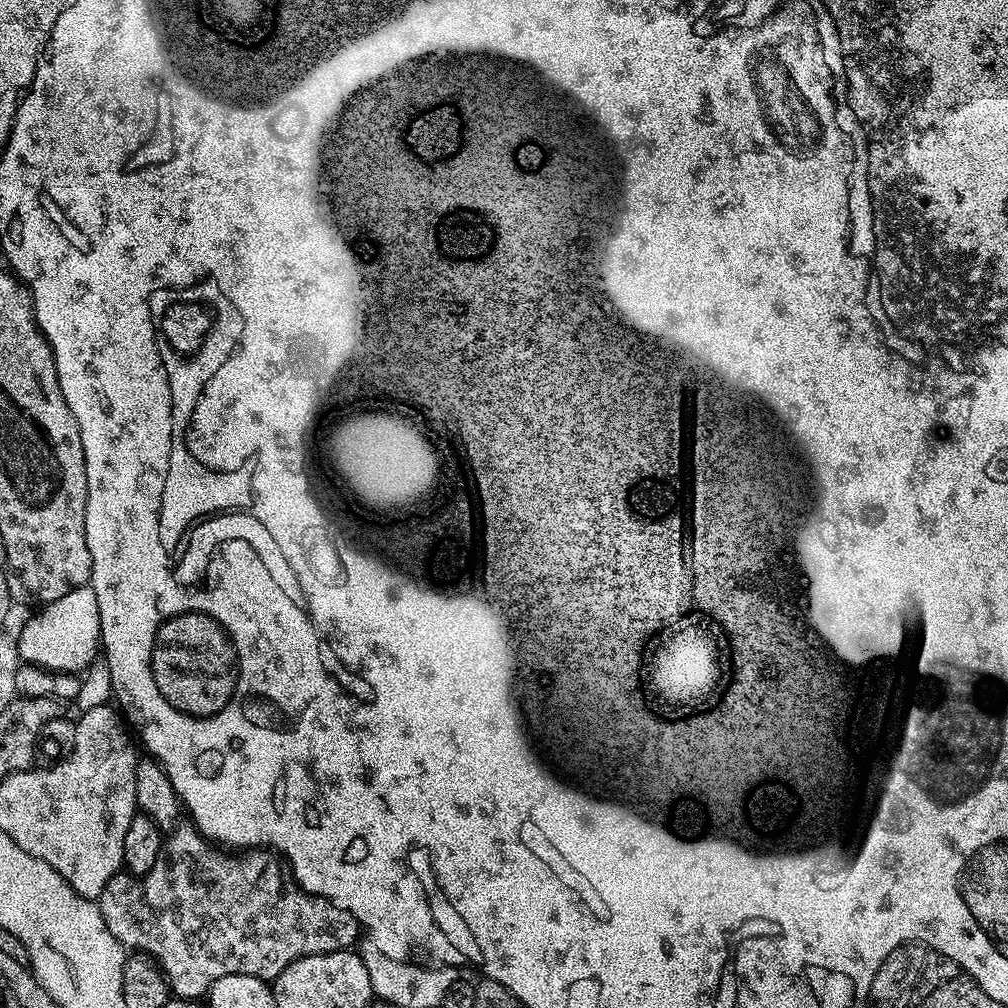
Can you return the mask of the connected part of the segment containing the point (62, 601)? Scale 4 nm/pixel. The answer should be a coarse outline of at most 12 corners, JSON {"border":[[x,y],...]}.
{"border":[[75,588],[43,605],[21,661],[83,673],[102,648],[98,598]]}

